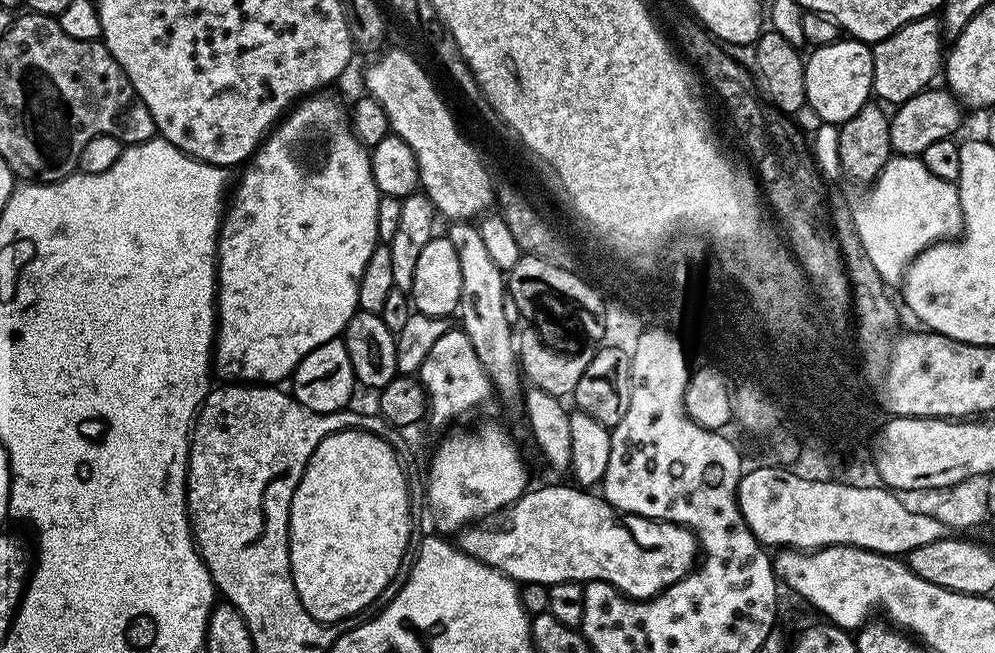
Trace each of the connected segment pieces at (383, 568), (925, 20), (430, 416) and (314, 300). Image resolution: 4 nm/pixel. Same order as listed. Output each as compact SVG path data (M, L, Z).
M338 431L328 435L315 447L310 462L295 488L294 498L291 499L291 512L288 519L288 564L291 566L291 578L299 595L302 606L312 620L323 624L338 622L350 618L368 607L395 578L404 558L410 538L410 506L412 500L408 491L407 476L401 467L397 456L386 441L368 431Z
M930 15L908 23L895 34L877 41L871 47L873 95L883 103L898 106L929 87L933 81L931 79L941 71L944 60L940 40L942 41L941 21L935 15Z
M449 330L434 342L430 354L422 362L418 373L421 386L428 395L427 423L436 428L447 429L456 416L464 416L475 410L479 404L487 402L494 396L492 380L486 374L482 362L478 362L478 354L474 354L474 346L470 338L462 330Z
M309 94L299 101L264 137L252 159L243 165L240 181L235 181L230 207L220 222L220 239L216 242L216 347L214 372L217 377L228 376L232 382L279 385L296 371L302 358L318 346L337 339L358 310L358 282L370 254L378 247L378 202L382 193L374 182L372 157L369 149L351 128L350 112L336 96Z

